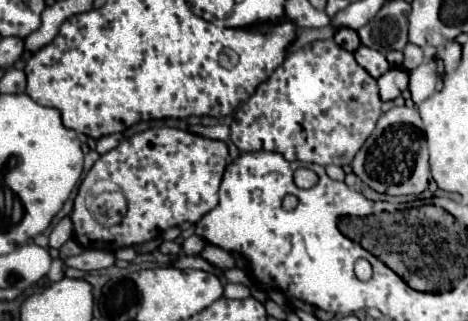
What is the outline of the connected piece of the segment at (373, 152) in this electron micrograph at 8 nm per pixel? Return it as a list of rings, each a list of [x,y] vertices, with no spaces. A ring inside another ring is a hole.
[[[395,106],[385,112],[377,122],[375,132],[353,158],[351,168],[357,178],[377,192],[391,196],[421,194],[429,184],[429,154],[419,112],[407,106]]]

